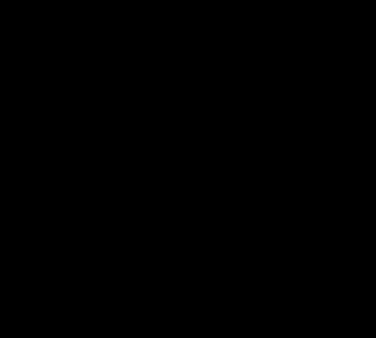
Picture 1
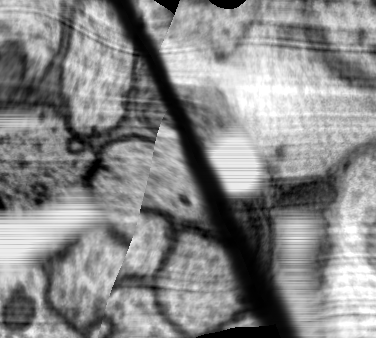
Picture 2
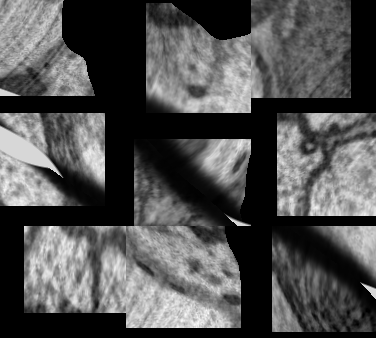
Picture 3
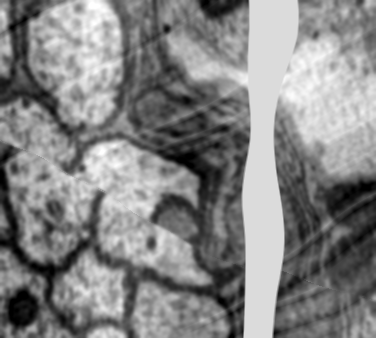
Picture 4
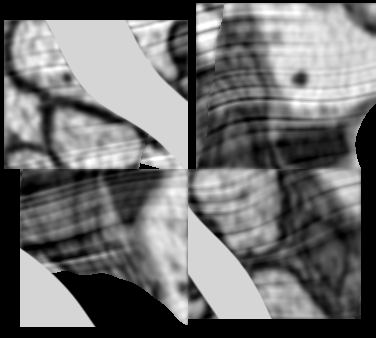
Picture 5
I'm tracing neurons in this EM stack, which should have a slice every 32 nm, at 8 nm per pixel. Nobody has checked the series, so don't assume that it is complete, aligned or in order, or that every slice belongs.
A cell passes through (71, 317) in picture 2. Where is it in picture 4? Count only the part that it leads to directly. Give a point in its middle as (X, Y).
(85, 293)

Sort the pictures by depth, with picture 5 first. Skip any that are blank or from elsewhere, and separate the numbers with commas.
5, 3, 2, 4

